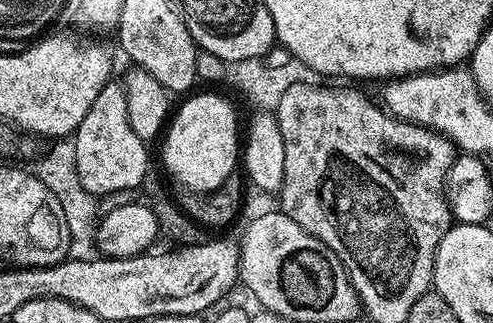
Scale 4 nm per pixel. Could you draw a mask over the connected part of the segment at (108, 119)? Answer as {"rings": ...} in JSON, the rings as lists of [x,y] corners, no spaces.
{"rings":[[[122,83],[106,84],[101,94],[97,94],[93,106],[89,106],[89,114],[81,118],[78,128],[73,133],[77,174],[85,190],[96,198],[111,196],[114,192],[127,192],[130,188],[138,189],[149,167],[148,145],[141,138],[137,138],[137,134],[133,134],[133,126],[129,126],[126,93]]]}

